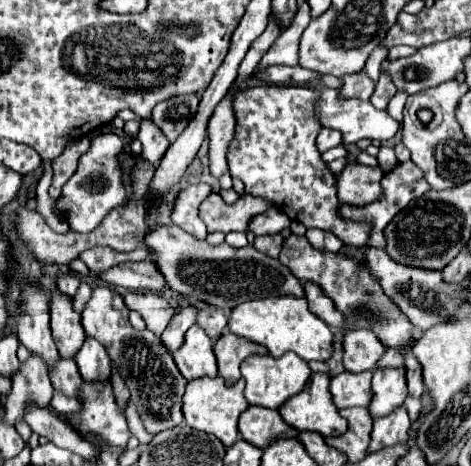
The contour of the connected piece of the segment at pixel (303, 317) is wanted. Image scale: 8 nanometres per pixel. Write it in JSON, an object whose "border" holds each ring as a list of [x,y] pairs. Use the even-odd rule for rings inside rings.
{"border":[[[278,295],[240,303],[240,307],[234,307],[230,313],[228,329],[238,337],[264,345],[272,357],[282,357],[284,353],[294,351],[304,361],[328,361],[332,355],[332,331],[308,309],[306,299]]]}

